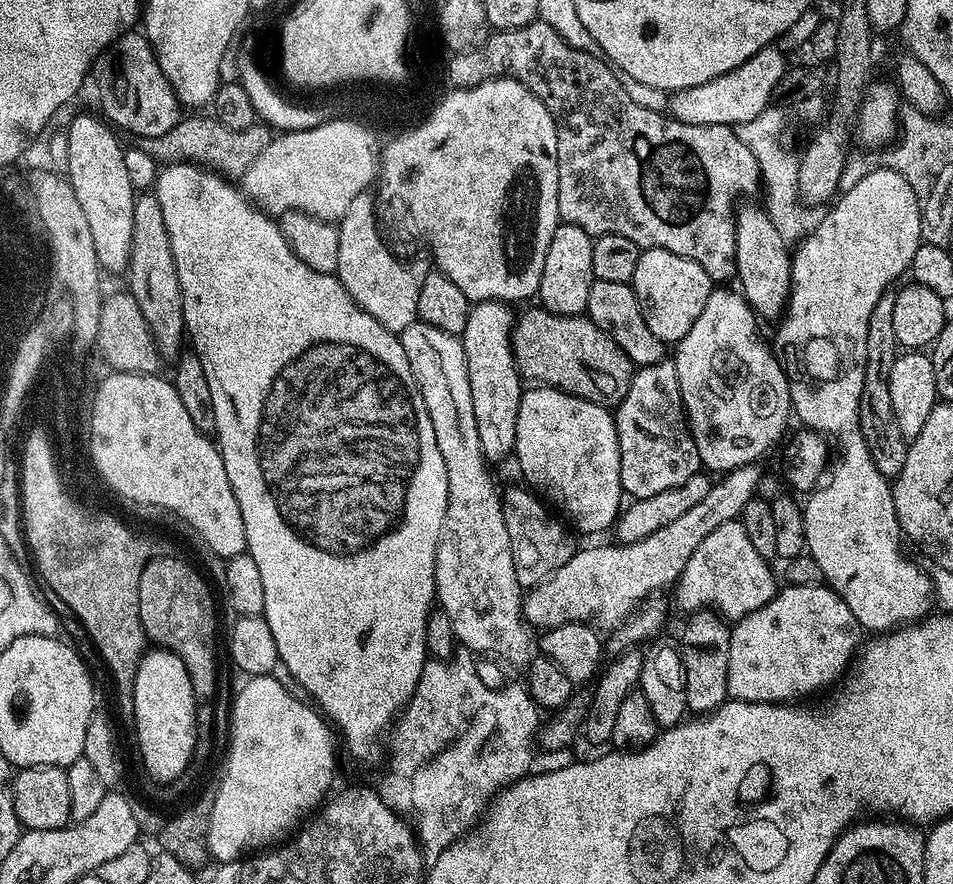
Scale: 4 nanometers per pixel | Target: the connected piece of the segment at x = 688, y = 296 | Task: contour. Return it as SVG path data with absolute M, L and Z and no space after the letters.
M645 248L638 258L632 279L634 294L640 299L640 309L650 326L650 334L666 346L675 346L690 333L714 289L714 282L698 266L698 262L682 258L670 250Z

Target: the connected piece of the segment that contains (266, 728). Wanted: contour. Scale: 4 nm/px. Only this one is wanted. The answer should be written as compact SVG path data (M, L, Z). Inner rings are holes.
M269 674L245 679L232 704L232 741L228 744L228 761L222 770L220 789L217 790L208 830L211 859L220 864L229 864L231 860L259 853L283 841L288 831L291 833L301 821L311 817L321 807L320 796L329 795L332 771L336 768L337 741L333 729L311 703L303 704L276 678Z

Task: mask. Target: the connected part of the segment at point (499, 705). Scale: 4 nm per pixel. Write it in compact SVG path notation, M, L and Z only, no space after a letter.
M467 650L457 651L446 660L425 660L422 678L418 678L414 694L391 729L388 769L378 785L380 797L394 811L406 814L423 855L428 858L442 854L442 850L461 839L464 833L472 831L497 792L529 775L532 744L534 748L542 724L541 709L523 683L508 684L500 689L487 688L472 660L475 660L473 653Z

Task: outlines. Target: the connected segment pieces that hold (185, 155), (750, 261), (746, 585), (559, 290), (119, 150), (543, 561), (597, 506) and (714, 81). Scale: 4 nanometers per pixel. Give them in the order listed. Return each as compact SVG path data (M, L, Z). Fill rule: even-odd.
M185 115L170 130L161 136L149 136L143 141L142 147L161 165L195 162L215 170L225 178L242 178L246 170L250 170L250 162L266 150L274 132L263 122L251 124L246 130L230 130L230 126L222 126L211 115ZM236 176L236 177L232 177Z
M744 202L736 213L736 275L745 302L761 321L779 321L792 295L792 257L790 244L778 234L771 215L756 202Z
M741 521L722 522L722 526L710 530L710 534L702 538L698 550L690 554L690 562L686 562L680 579L674 585L676 604L684 614L715 609L725 621L735 622L775 598L778 583L768 568L771 568L769 561L754 550Z
M559 223L554 230L554 238L550 238L550 250L546 250L546 266L542 266L542 278L540 279L539 303L548 312L558 316L582 316L587 313L588 299L590 298L590 286L593 282L592 266L590 264L590 250L593 237L586 234L573 224Z
M99 115L96 116L76 116L66 126L66 177L86 214L98 264L105 273L123 273L130 258L137 193L130 186L130 178L126 175L124 148L119 140L121 137Z
M527 487L524 488L503 489L501 504L510 535L515 574L520 586L529 588L536 587L564 566L573 557L576 545L571 534L546 510L544 505L535 500L537 497Z
M532 386L532 388L523 393L518 406L518 430L516 431L516 446L514 449L514 460L520 463L520 472L529 480L527 483L531 485L537 493L544 492L547 488L552 488L552 492L556 495L558 503L564 507L564 512L581 528L584 532L604 532L615 525L622 509L619 506L619 496L621 494L620 486L620 451L618 450L618 434L616 433L616 421L613 413L609 411L605 405L595 404L594 402L586 402L586 398L578 398L569 392L563 392L561 388L550 388L547 386Z
M769 46L758 50L758 54L742 62L742 66L718 78L710 78L710 82L702 82L702 86L694 86L675 93L670 100L672 119L687 124L739 126L758 118L758 114L765 112L773 103L776 87L786 67L784 56L778 49L779 47Z

